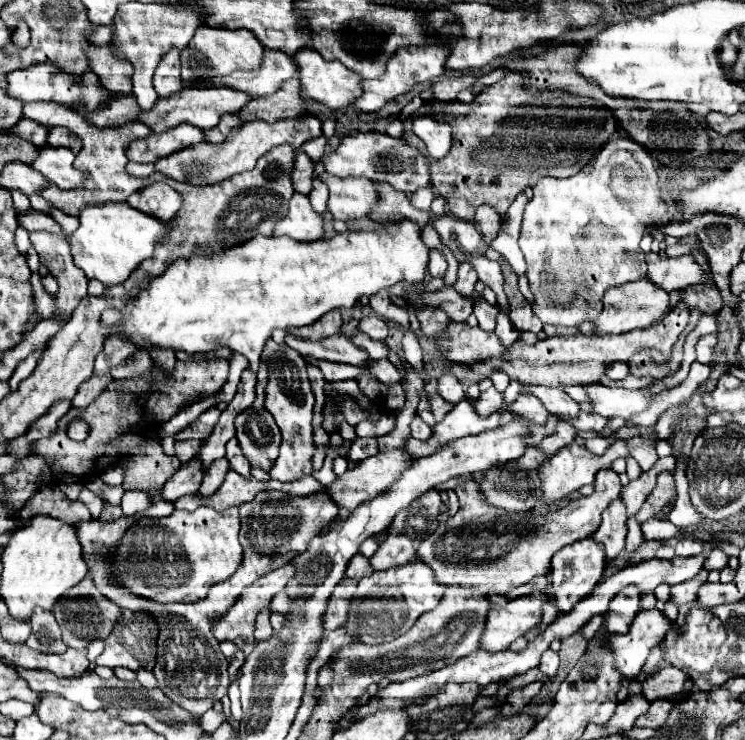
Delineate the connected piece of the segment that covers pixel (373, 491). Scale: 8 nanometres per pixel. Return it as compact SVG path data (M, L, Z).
M401 449L379 451L375 457L369 457L361 463L357 463L345 475L337 477L331 485L323 487L323 491L331 497L331 501L337 503L339 509L353 511L357 505L361 505L361 501L367 501L369 497L375 497L377 493L381 493L381 489L385 485L389 485L389 481L397 481L397 473L401 473L401 469L405 469L405 465L411 465L411 463L413 463L413 459L409 459Z

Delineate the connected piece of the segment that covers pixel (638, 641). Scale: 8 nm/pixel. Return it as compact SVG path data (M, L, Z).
M643 611L633 619L629 633L603 639L615 657L613 667L625 677L623 684L641 673L649 651L655 645L661 645L667 631L673 627L673 621L669 621L661 611Z

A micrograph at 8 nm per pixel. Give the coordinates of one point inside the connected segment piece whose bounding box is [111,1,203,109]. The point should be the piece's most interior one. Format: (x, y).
(141, 33)

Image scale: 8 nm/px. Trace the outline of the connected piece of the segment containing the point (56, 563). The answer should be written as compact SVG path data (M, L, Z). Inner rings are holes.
M37 515L29 525L17 529L11 535L1 559L1 597L5 599L10 615L25 621L29 621L33 607L51 611L61 595L77 585L89 571L75 527L51 515Z

